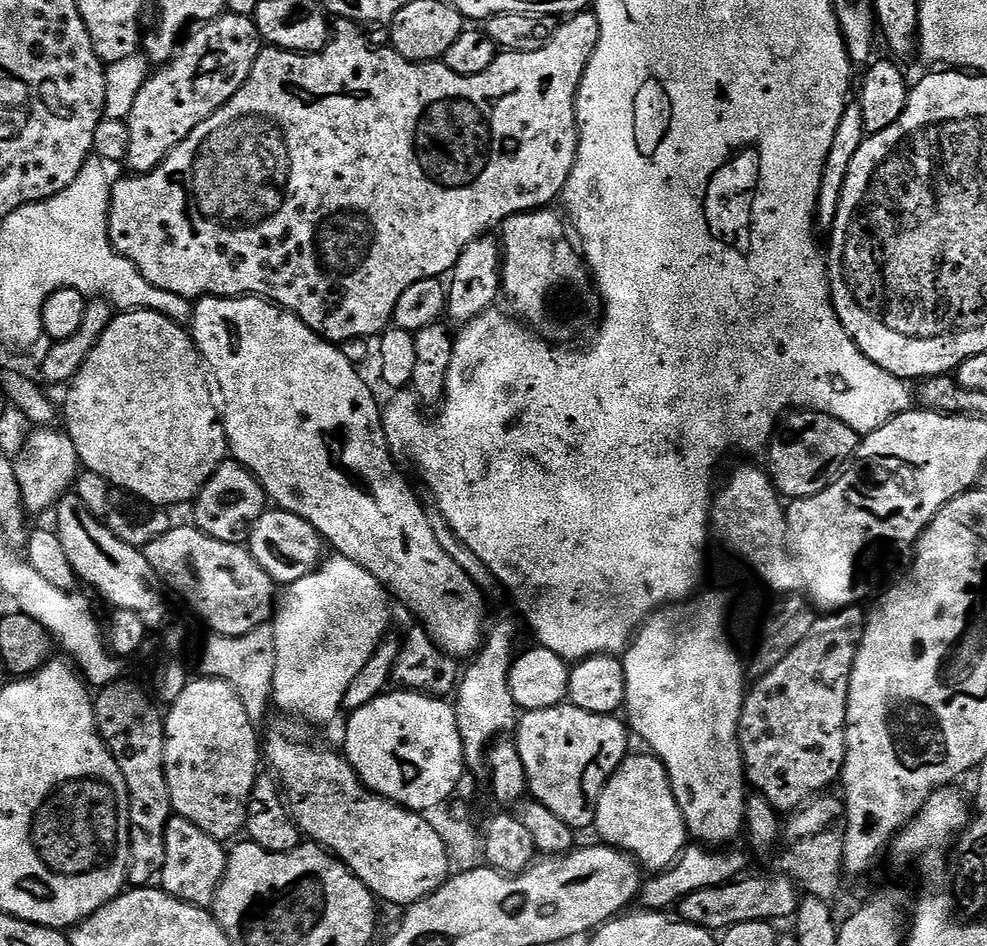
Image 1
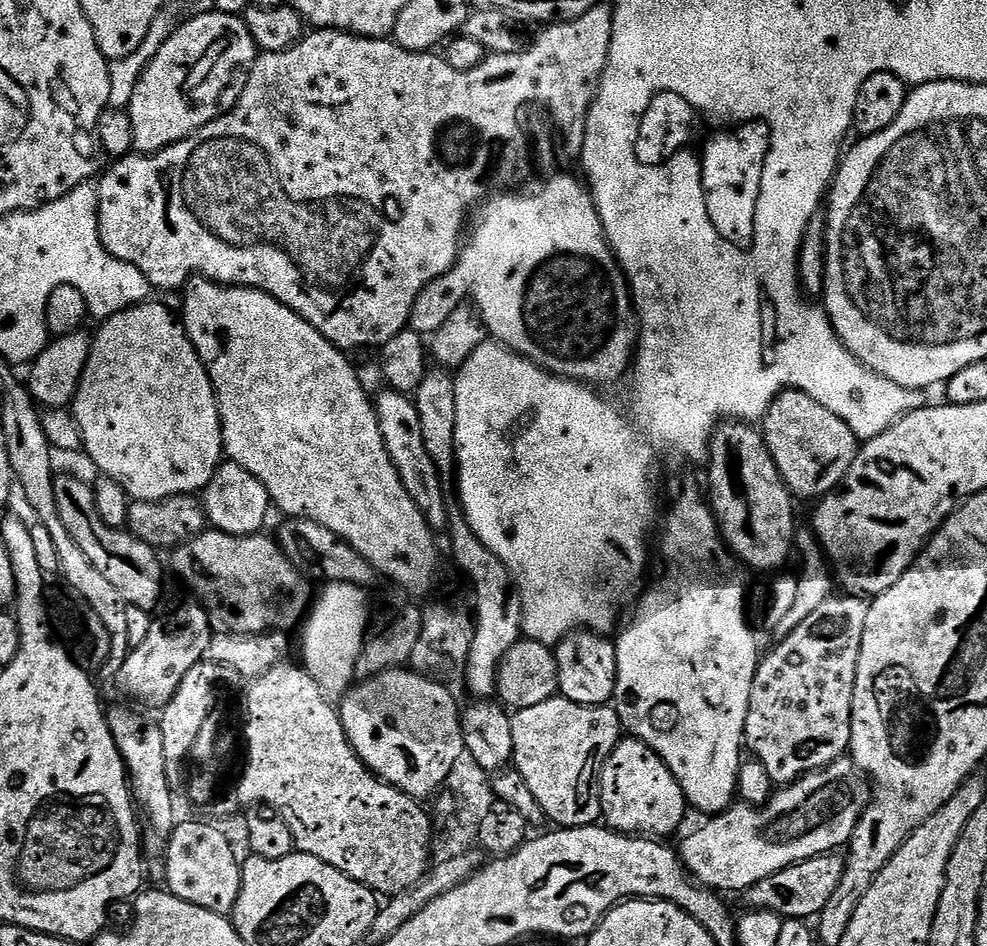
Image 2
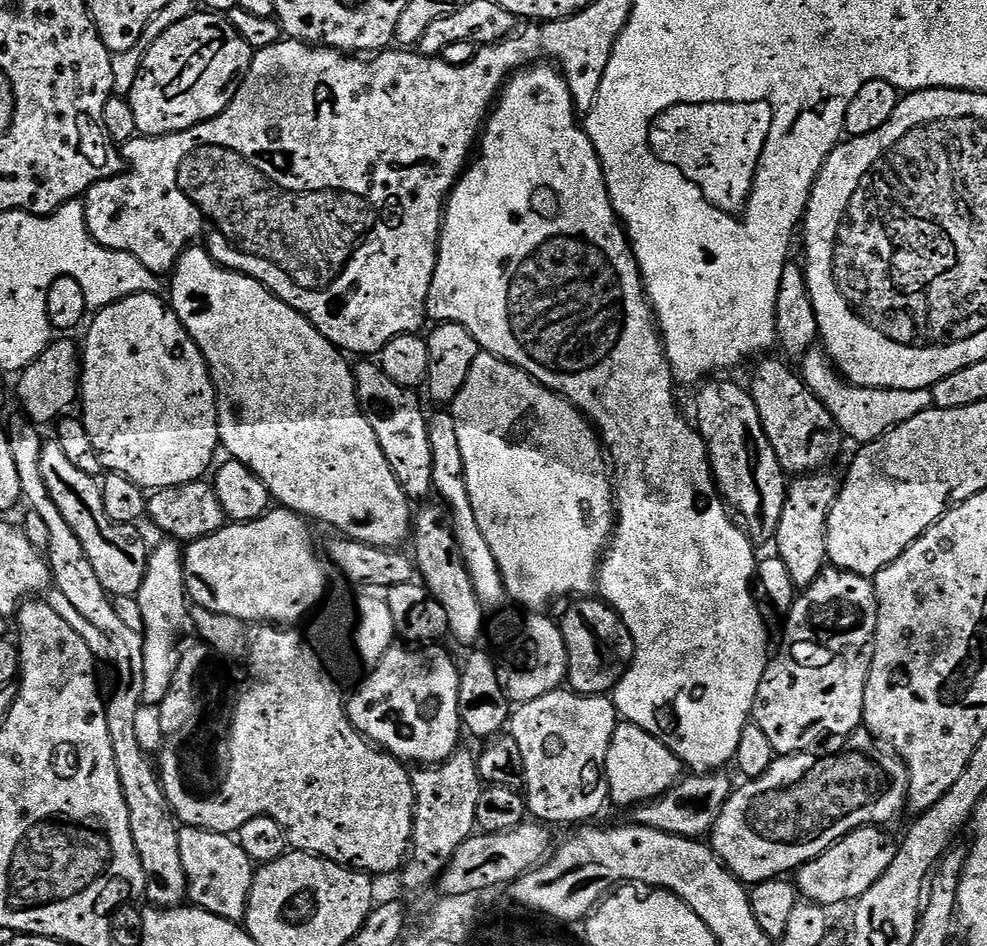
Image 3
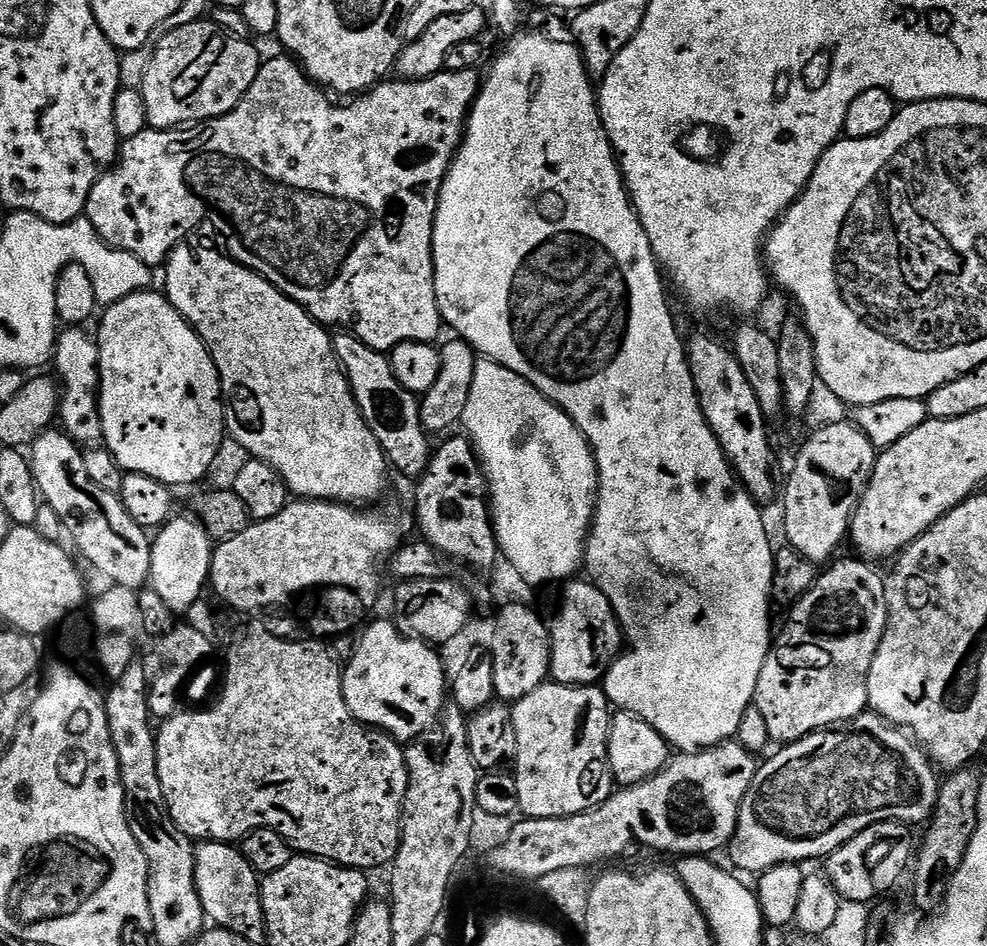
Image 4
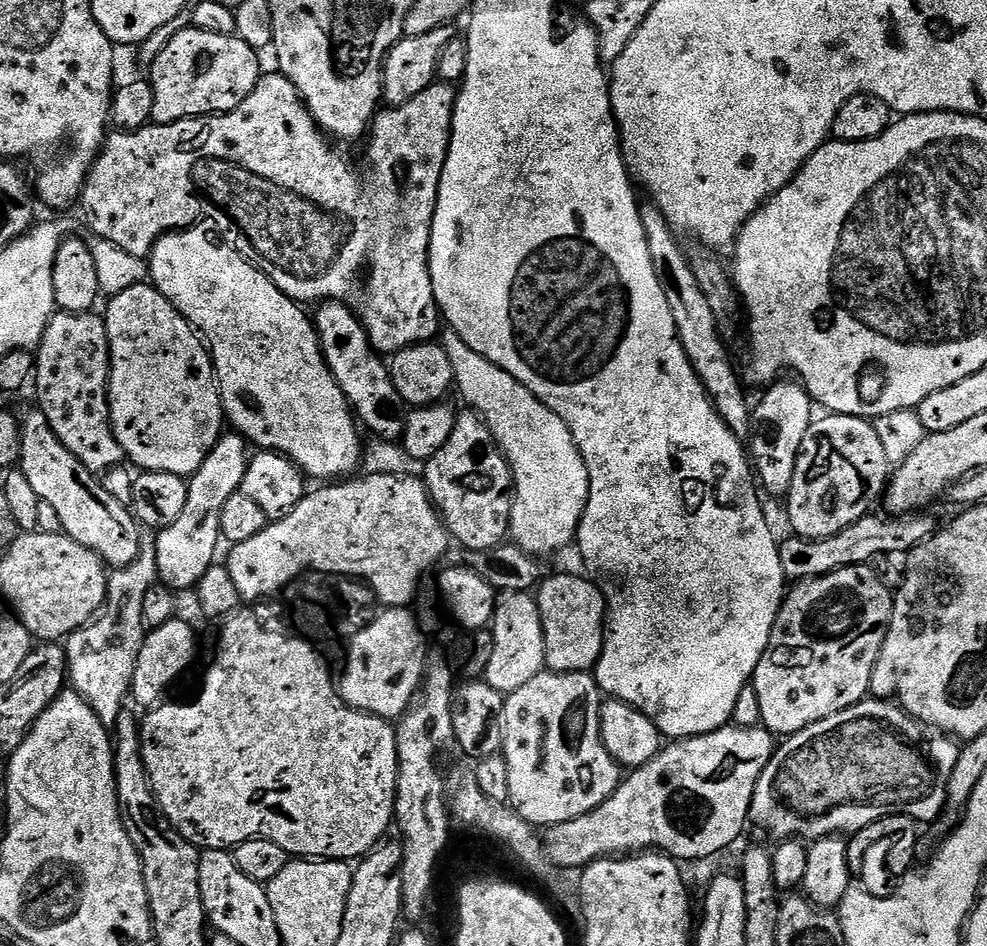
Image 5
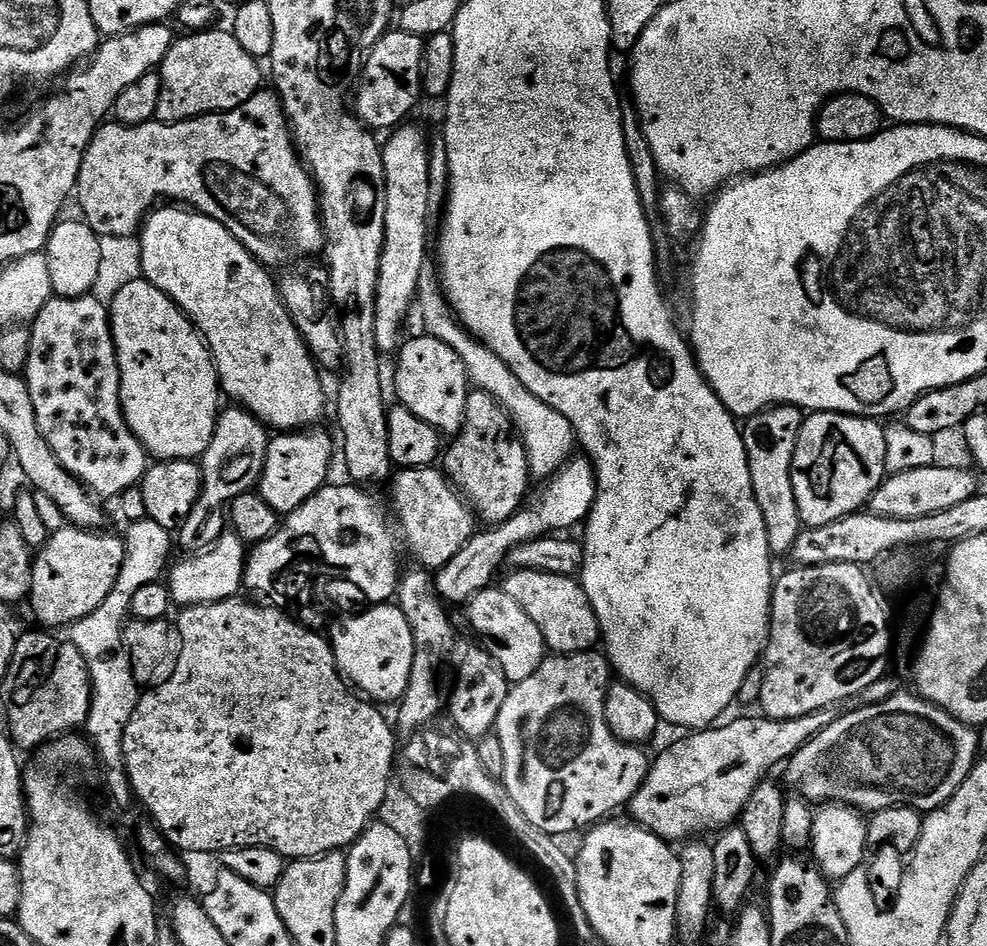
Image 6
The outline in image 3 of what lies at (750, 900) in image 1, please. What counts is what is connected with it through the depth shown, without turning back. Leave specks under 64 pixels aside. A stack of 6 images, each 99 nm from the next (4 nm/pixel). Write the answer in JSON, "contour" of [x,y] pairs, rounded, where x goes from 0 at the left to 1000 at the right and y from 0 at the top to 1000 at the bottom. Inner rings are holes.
{"contour":[[[880,873],[877,875],[866,875],[861,882],[857,882],[849,890],[845,890],[829,907],[817,911],[804,923],[804,936],[807,944],[818,955],[832,956],[840,962],[846,961],[846,956],[859,956],[871,950],[898,919],[902,911],[906,911],[910,892],[906,887],[896,881],[897,876],[892,873]]]}

